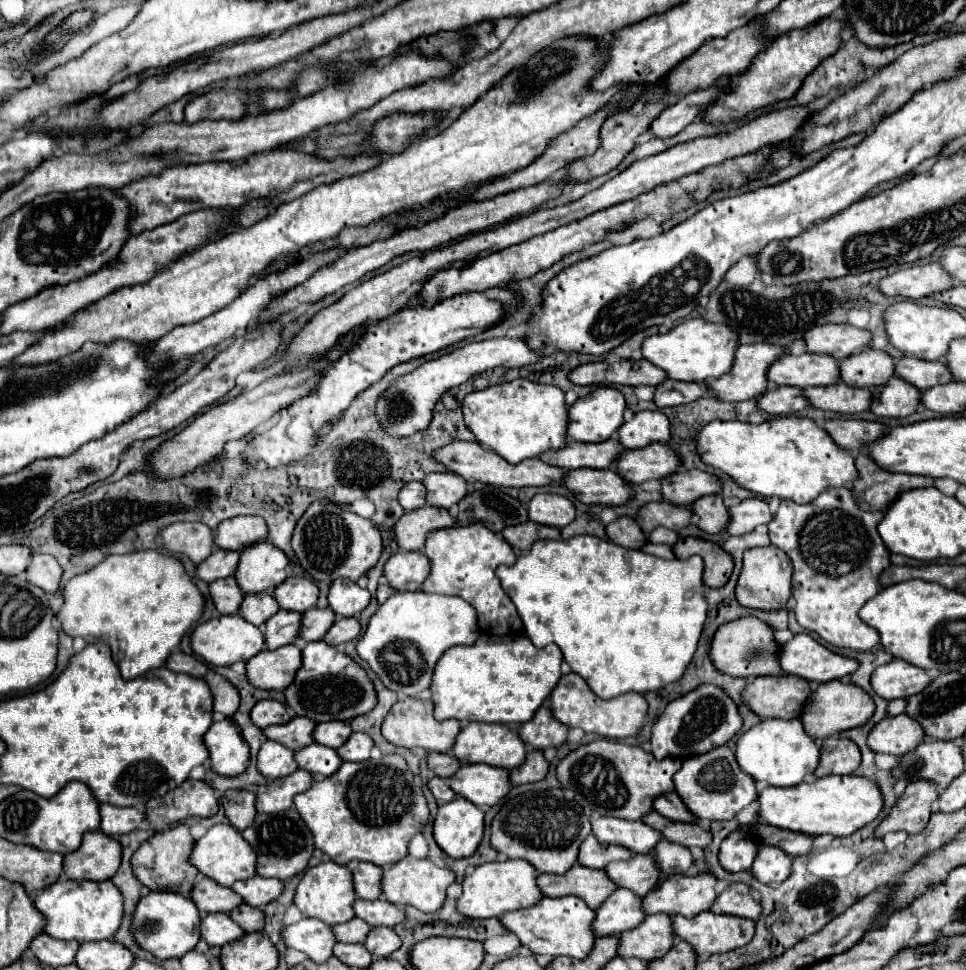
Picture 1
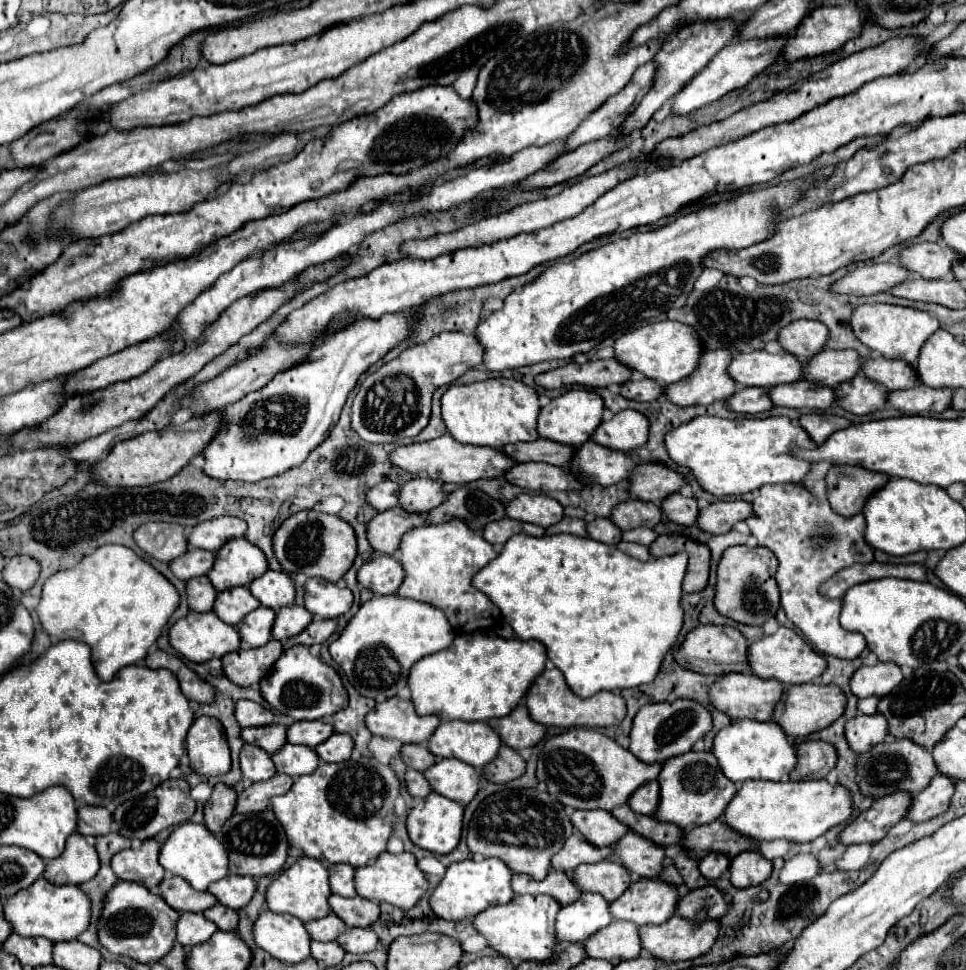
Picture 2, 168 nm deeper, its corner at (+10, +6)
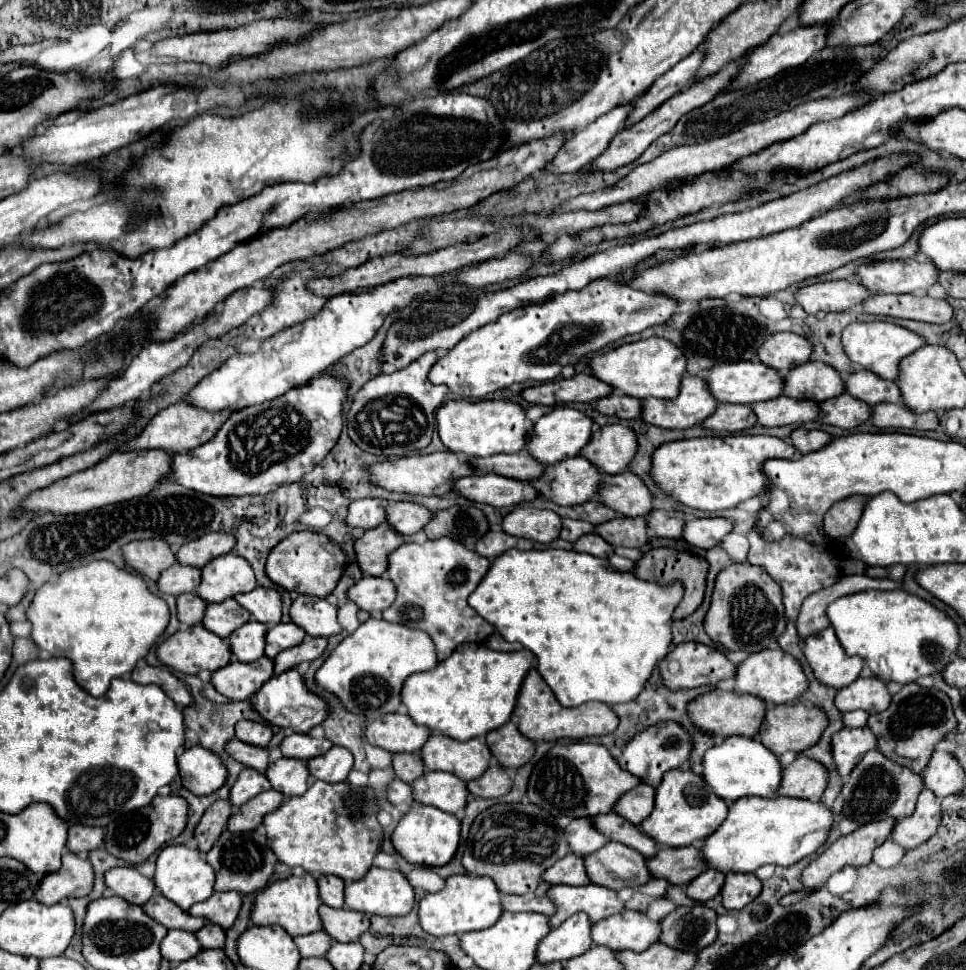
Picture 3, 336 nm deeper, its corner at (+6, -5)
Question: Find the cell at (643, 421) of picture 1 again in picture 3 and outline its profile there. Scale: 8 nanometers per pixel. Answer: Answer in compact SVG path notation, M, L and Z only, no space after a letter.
M605 425L591 435L591 441L581 449L581 455L591 461L601 473L623 473L637 453L637 435L623 425Z

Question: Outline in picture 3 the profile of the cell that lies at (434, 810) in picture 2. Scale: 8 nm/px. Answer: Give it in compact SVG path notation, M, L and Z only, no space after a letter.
M413 803L409 813L405 813L401 817L401 821L397 823L397 827L391 835L391 843L393 843L395 851L411 865L441 867L441 865L449 863L457 851L459 829L461 829L461 821L455 815L439 811L435 807L425 807L425 805Z

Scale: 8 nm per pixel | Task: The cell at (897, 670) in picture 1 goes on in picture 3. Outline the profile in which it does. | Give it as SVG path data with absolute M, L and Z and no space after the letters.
M859 677L851 685L839 689L835 695L835 707L843 713L855 709L863 709L867 713L881 713L883 709L887 709L889 701L891 695L885 683L877 677L869 677L869 679Z

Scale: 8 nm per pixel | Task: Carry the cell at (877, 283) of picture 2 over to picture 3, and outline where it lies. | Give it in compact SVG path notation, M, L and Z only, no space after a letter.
M821 281L797 289L795 301L807 315L817 315L817 311L845 311L859 305L867 295L871 293L857 281Z

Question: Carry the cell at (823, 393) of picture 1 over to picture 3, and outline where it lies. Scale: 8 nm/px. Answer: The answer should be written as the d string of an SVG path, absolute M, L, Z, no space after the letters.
M779 395L771 401L755 403L751 405L757 423L763 427L779 427L779 425L803 425L807 421L817 419L819 405L815 401L805 399L791 399L785 395Z

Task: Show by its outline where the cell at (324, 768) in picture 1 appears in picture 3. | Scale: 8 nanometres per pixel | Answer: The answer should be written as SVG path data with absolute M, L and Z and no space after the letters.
M281 757L273 763L269 763L265 777L269 779L269 783L275 791L283 793L285 797L297 797L307 791L309 769L307 769L305 761Z

